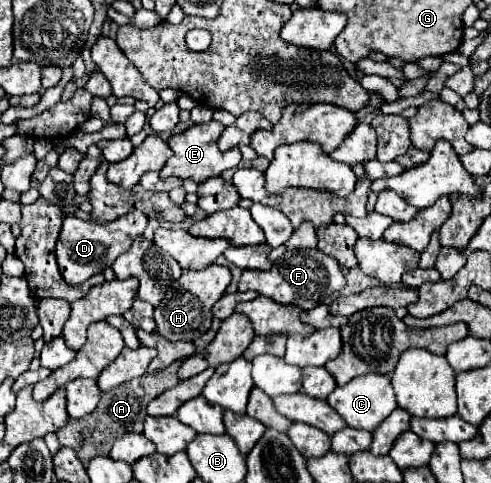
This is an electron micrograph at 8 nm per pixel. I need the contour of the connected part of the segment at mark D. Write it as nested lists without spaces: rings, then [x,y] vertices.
[[[130,211],[108,225],[84,221],[84,219],[78,219],[76,215],[66,215],[62,223],[62,231],[56,241],[56,259],[66,283],[70,285],[84,283],[88,277],[100,273],[106,267],[112,267],[114,259],[120,253],[124,253],[136,237],[142,235],[146,223],[148,223],[148,217],[142,215],[142,211]]]

